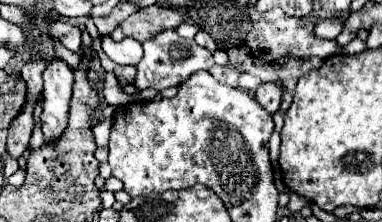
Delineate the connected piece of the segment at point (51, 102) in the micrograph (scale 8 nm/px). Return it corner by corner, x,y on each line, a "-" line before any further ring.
51,60
43,72
43,134
45,142
53,142
57,136
63,134
67,126
67,110
69,110
69,98
71,98
71,86
73,86
73,68
65,60

